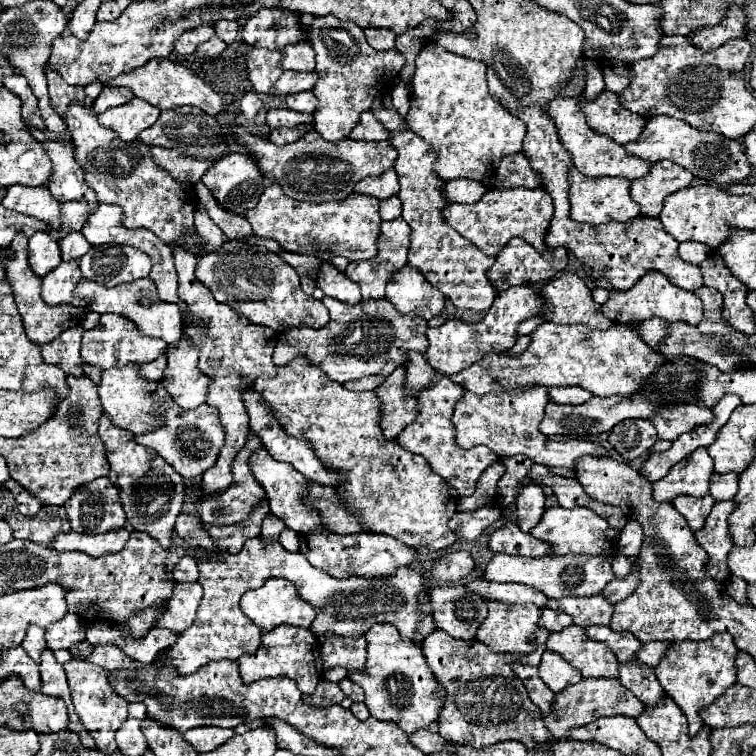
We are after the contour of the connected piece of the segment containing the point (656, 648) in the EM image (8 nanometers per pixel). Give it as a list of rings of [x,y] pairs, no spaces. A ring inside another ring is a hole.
[[[645,643],[639,651],[637,651],[637,659],[655,667],[661,661],[661,655],[667,651],[669,643]]]

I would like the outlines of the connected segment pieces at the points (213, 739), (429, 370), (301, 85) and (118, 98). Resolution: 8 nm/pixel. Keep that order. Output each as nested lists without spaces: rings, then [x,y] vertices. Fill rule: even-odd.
[[[195,727],[191,731],[183,733],[183,739],[197,751],[207,753],[223,745],[227,739],[235,735],[233,729],[219,729],[219,727]]]
[[[409,351],[405,363],[405,395],[417,397],[423,387],[433,385],[433,367],[423,359],[421,353]]]
[[[285,71],[275,85],[271,87],[269,93],[273,95],[289,95],[289,93],[299,93],[299,91],[309,91],[317,81],[317,71],[313,73],[299,73],[299,71]]]
[[[103,87],[99,99],[93,103],[93,111],[95,113],[103,113],[105,109],[109,109],[113,105],[127,103],[133,97],[135,97],[135,93],[129,91],[127,87]]]

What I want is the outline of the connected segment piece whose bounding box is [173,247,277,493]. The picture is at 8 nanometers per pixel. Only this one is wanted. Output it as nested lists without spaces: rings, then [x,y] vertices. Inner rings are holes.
[[[173,247],[175,257],[175,269],[179,273],[179,299],[187,303],[187,313],[183,321],[183,335],[187,341],[199,349],[199,371],[211,379],[209,393],[207,393],[207,405],[219,409],[221,423],[225,427],[225,445],[219,453],[217,463],[205,471],[201,493],[213,493],[213,491],[225,491],[231,483],[231,463],[235,455],[243,449],[249,433],[249,415],[245,409],[245,403],[241,399],[243,389],[257,377],[273,377],[277,375],[277,367],[273,367],[271,355],[273,347],[277,343],[277,333],[249,323],[243,315],[235,313],[229,305],[221,305],[213,299],[211,291],[207,287],[201,287],[195,279],[195,267],[197,257],[183,247]]]

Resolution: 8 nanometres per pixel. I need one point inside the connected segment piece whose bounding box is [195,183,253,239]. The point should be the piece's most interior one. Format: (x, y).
(234, 226)

